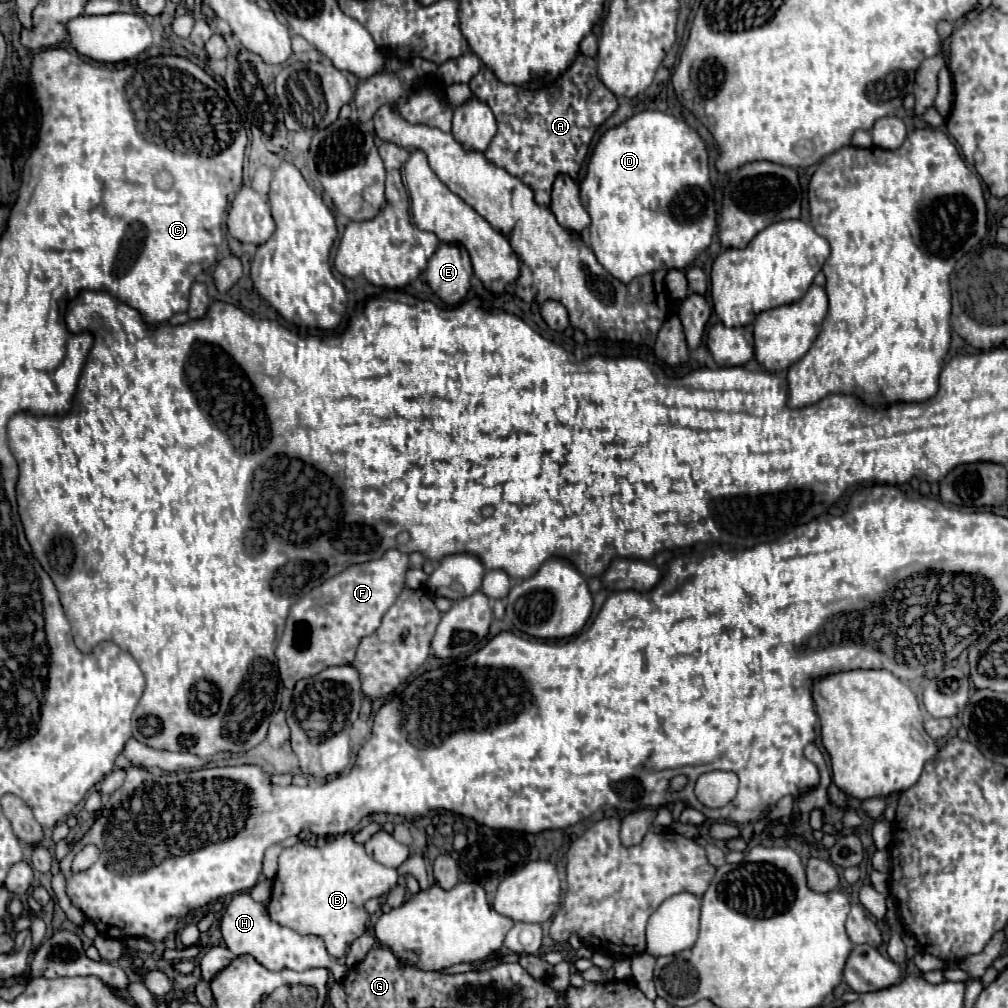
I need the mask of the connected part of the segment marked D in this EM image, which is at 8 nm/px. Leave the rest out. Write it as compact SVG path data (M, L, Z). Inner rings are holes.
M640 111L602 133L588 161L588 173L580 183L580 199L590 215L588 235L596 259L624 283L640 273L688 267L710 245L716 227L714 189L710 187L704 141L682 119L662 111Z

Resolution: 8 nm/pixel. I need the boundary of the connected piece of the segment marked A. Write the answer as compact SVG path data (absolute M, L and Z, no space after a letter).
M578 55L558 79L540 89L474 77L470 81L470 91L482 101L488 101L498 123L498 131L484 152L486 158L524 181L534 191L536 201L546 207L550 205L550 191L556 175L578 175L594 131L618 107L614 93L596 77L596 61L586 55Z

